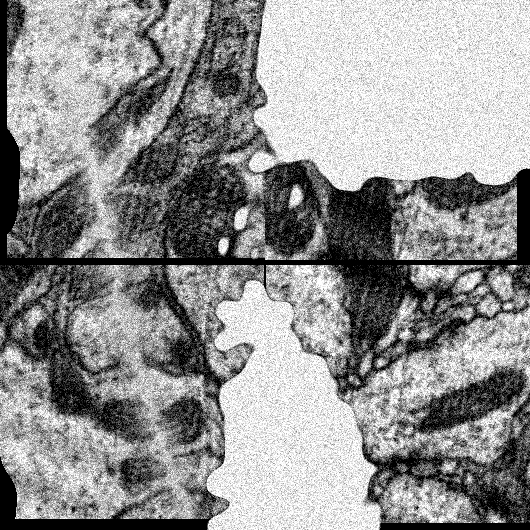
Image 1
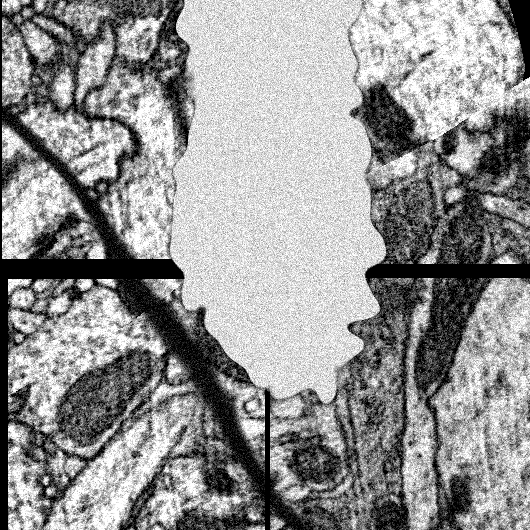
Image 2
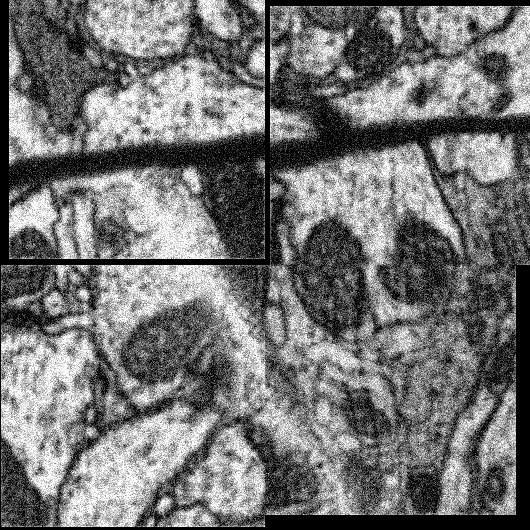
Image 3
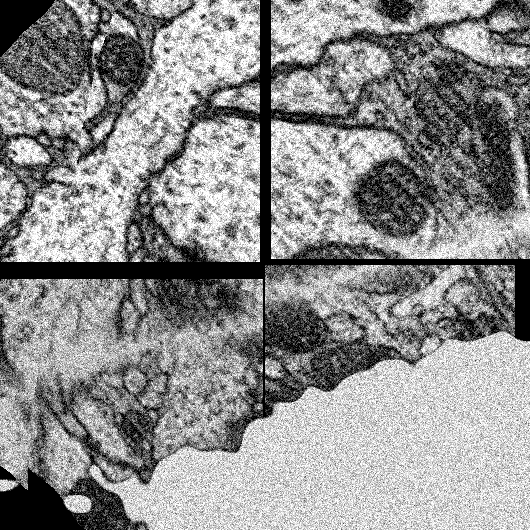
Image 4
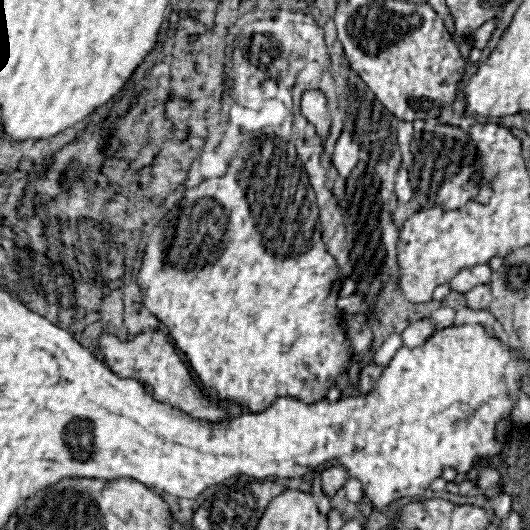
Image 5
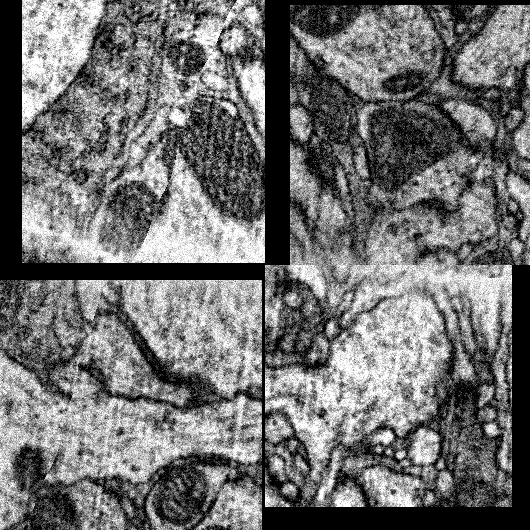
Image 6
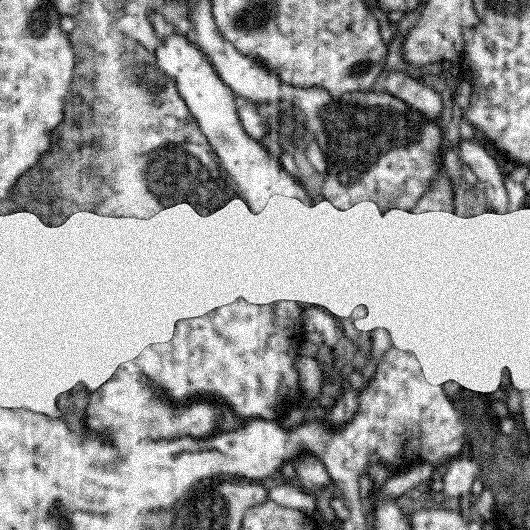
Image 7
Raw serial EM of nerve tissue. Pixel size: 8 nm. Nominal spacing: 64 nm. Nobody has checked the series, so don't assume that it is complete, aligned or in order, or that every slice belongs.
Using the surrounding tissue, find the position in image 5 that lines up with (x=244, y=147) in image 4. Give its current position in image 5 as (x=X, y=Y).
(x=227, y=365)

